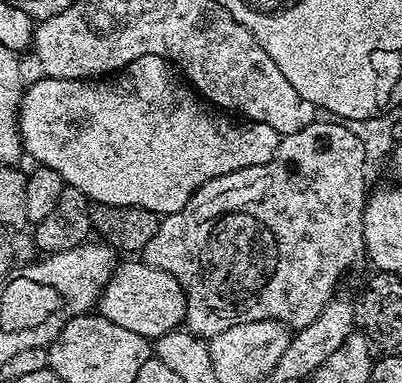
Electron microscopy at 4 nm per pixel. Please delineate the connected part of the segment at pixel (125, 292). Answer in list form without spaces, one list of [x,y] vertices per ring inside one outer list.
[[[122,262],[109,278],[99,298],[99,313],[131,333],[139,333],[143,338],[156,341],[160,335],[178,330],[185,322],[185,294],[175,281],[175,277],[166,271],[160,271],[150,263]]]

